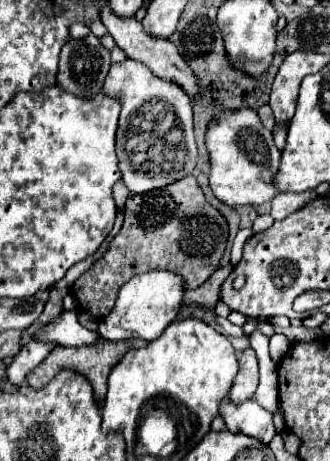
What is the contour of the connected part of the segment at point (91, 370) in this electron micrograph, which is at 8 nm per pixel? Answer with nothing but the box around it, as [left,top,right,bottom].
[26,339,134,407]

